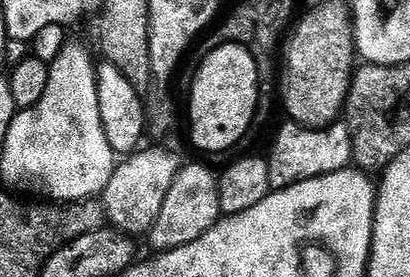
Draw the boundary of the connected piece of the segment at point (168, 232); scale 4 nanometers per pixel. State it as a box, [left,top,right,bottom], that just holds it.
[149,164,221,254]

